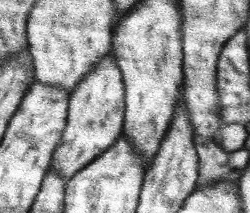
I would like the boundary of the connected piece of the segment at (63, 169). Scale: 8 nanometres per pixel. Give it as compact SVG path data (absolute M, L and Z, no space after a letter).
M110 53L96 65L81 83L70 93L67 127L63 141L55 151L51 171L58 171L65 183L81 169L87 168L97 156L113 147L123 135L124 120L127 110L123 101L123 72L119 70L116 58Z

